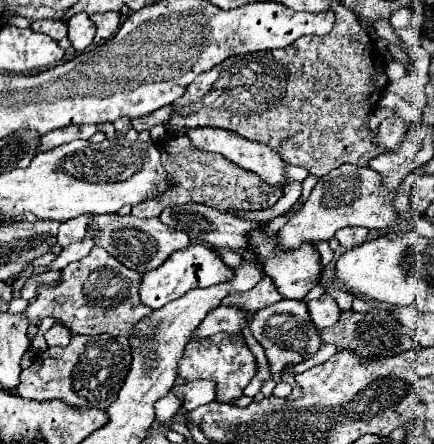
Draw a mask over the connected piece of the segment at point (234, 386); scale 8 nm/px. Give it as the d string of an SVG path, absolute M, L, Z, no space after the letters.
M212 335L206 339L192 339L188 347L184 349L178 375L184 377L186 381L196 381L196 379L210 379L216 383L216 399L230 403L238 397L242 397L244 387L252 381L256 375L256 359L244 339L240 337L230 337L230 335Z

